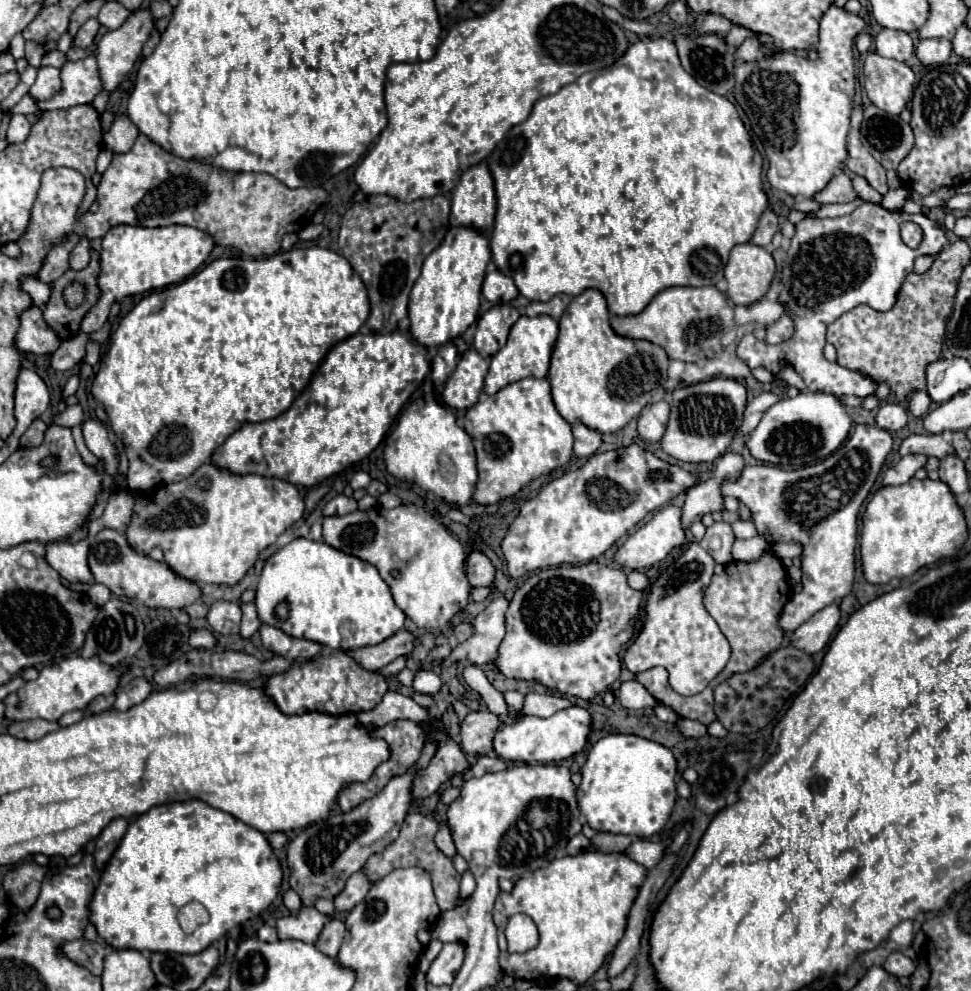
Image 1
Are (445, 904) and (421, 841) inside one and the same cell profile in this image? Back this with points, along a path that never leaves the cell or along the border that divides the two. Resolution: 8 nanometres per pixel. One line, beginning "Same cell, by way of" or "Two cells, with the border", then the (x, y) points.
Same cell, by way of (437, 870)

